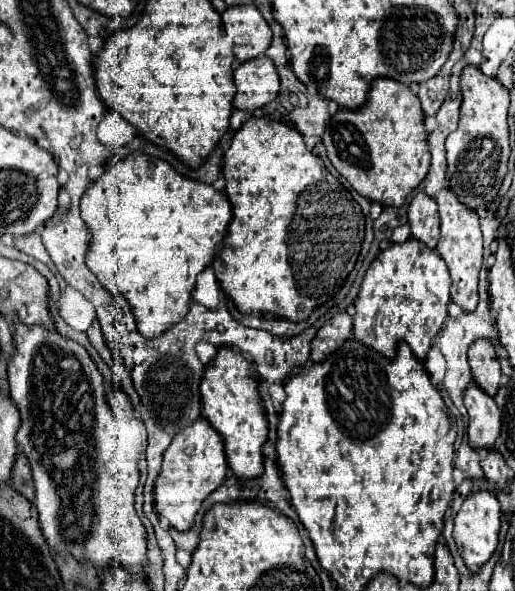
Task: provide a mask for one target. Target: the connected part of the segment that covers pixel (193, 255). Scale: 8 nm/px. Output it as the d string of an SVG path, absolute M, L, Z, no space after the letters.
M129 155L121 161L109 161L103 177L91 183L81 199L81 217L93 235L85 259L87 267L103 287L129 301L137 321L137 331L147 339L155 339L175 321L181 321L189 311L197 277L213 263L223 245L231 221L231 203L227 195L217 193L213 185L189 181L161 159Z

